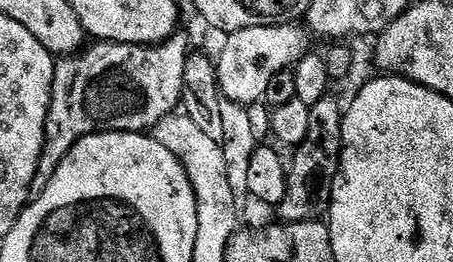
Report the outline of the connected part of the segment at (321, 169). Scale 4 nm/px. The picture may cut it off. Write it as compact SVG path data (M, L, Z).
M334 96L321 98L317 104L310 107L308 116L308 136L293 151L294 159L288 162L286 176L286 195L276 206L276 212L282 222L309 222L323 217L330 209L330 193L334 187L334 177L338 175L338 158L342 154L342 115L343 103L338 103Z

